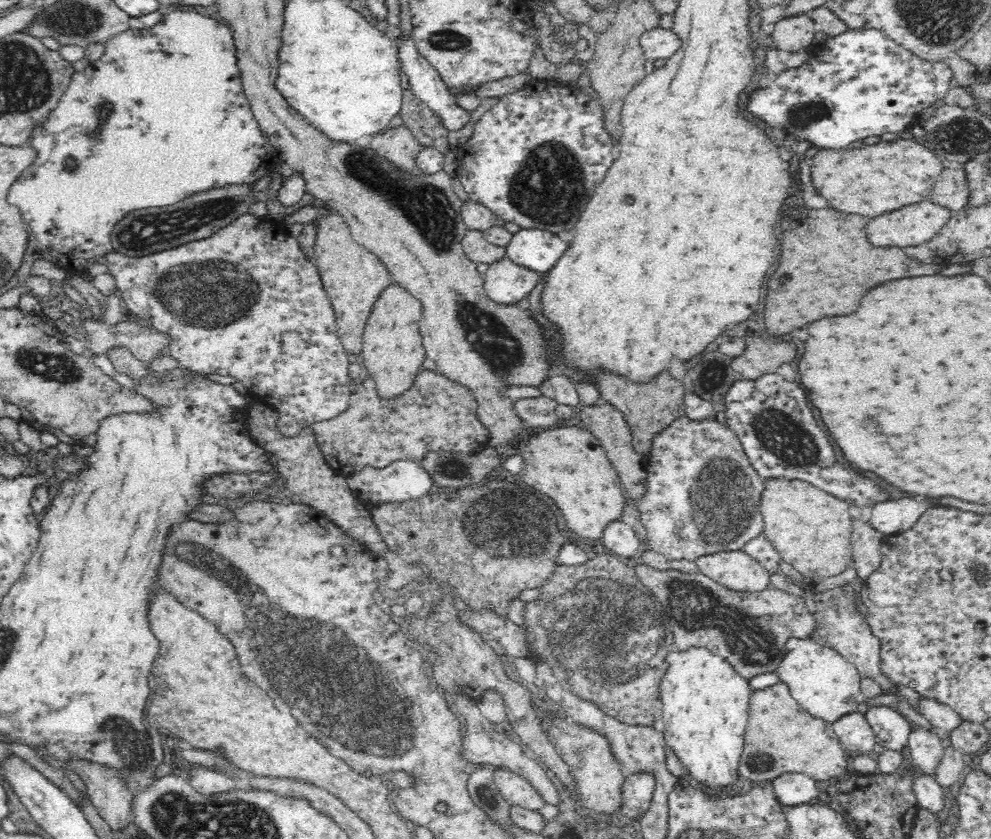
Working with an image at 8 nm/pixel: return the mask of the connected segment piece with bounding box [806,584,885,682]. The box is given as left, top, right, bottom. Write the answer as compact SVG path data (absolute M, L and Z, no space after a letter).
M852 585L830 589L830 596L812 594L806 598L806 605L818 618L820 626L815 630L813 637L822 645L837 650L848 662L851 662L861 674L863 679L882 680L884 673L881 671L881 640L874 636L862 616L854 613L852 598L855 591Z

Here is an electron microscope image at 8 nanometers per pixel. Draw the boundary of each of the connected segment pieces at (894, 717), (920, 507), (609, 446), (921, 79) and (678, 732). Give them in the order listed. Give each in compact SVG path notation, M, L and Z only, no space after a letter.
M870 706L865 717L873 728L877 745L896 751L901 751L908 745L907 741L911 733L909 723L897 710L886 706Z
M898 499L898 502L874 505L874 515L868 519L874 528L884 536L897 535L909 530L926 508L928 508L928 504L924 504L924 502Z
M599 398L594 404L585 404L580 402L576 407L576 412L579 414L581 423L590 431L602 444L606 450L606 455L610 454L610 460L613 460L614 467L622 480L622 485L629 491L631 496L636 496L636 499L641 496L644 490L644 456L634 452L631 446L632 433L627 426L627 420L623 412L614 406L612 402L608 402L604 398Z
M876 27L870 28L858 28L857 30L850 29L840 36L828 37L823 44L822 50L818 50L816 54L812 56L802 66L788 69L777 76L773 85L764 87L763 89L756 89L755 93L750 98L750 112L762 120L768 122L768 126L786 126L787 130L790 130L794 136L800 136L800 138L810 138L814 144L820 144L822 148L830 148L830 146L850 146L850 142L854 140L860 140L860 138L866 138L866 136L880 136L886 134L886 132L904 132L908 128L912 128L910 124L914 122L916 114L918 112L925 112L926 108L933 106L936 100L944 98L946 92L950 90L950 87L954 83L953 70L946 61L932 62L929 59L922 58L918 54L914 54L898 44L889 34L886 34L883 30Z
M708 646L680 647L682 650L671 650L666 656L666 670L660 680L659 688L663 703L663 722L665 729L662 736L680 757L680 760L689 770L690 776L710 786L727 786L737 780L738 758L743 748L744 728L749 716L749 700L752 696L752 687L749 679L742 676L726 659L717 656Z

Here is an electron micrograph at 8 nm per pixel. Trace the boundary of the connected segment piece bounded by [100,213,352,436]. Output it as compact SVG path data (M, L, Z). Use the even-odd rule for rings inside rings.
M248 213L231 222L228 226L213 232L208 238L186 242L186 244L180 246L170 247L169 250L138 256L124 255L112 248L112 250L103 252L100 256L104 256L109 273L112 274L117 288L122 292L121 296L130 313L136 319L149 323L160 330L167 330L171 334L173 341L167 348L170 355L174 355L174 358L177 358L184 366L188 366L192 370L198 370L206 374L235 376L247 388L261 396L257 401L265 402L277 409L279 420L276 425L282 434L296 436L300 434L302 429L312 426L316 421L322 422L334 418L334 416L338 416L340 412L346 410L352 394L352 381L348 373L350 360L348 360L347 350L340 342L338 332L336 332L338 330L336 328L336 318L334 318L332 306L330 306L330 301L320 280L318 269L316 269L314 262L310 263L302 255L301 250L298 249L296 238L287 234L284 224L274 222L274 220L268 221L265 218L259 219Z

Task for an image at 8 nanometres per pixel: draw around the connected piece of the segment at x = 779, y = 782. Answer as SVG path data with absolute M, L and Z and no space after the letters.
M788 773L773 780L779 801L785 806L810 804L820 796L817 780L804 773Z

